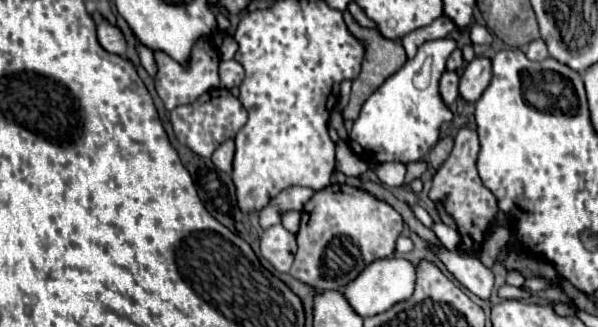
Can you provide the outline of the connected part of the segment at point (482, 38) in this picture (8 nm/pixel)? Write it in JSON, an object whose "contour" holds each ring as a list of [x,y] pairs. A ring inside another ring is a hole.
{"contour":[[[473,24],[469,28],[469,36],[471,36],[471,42],[473,44],[491,44],[491,32],[485,28],[485,26],[479,26],[479,24]]]}

